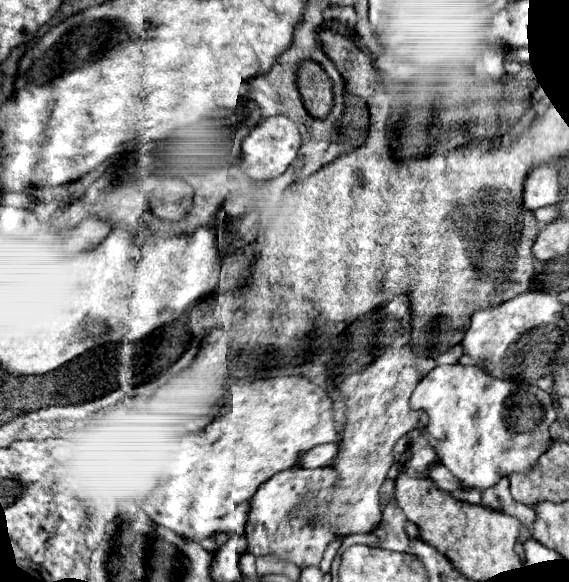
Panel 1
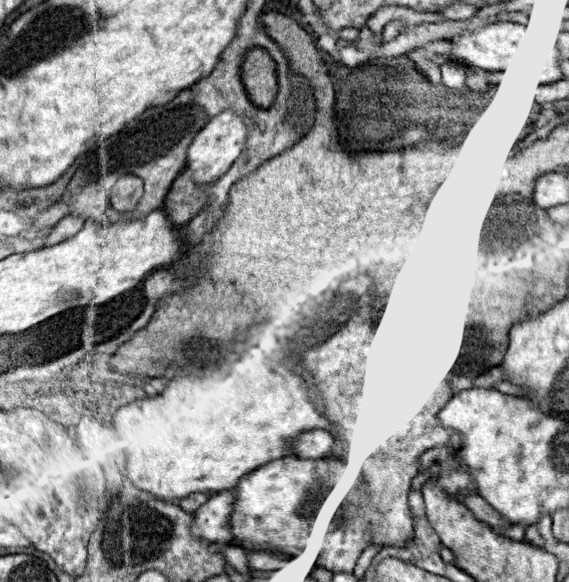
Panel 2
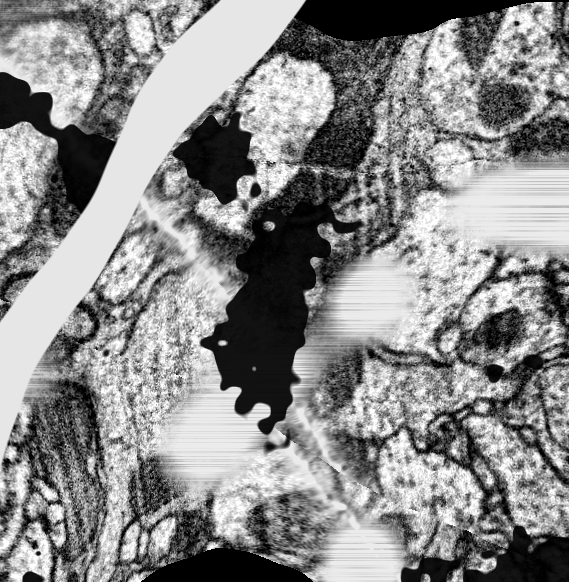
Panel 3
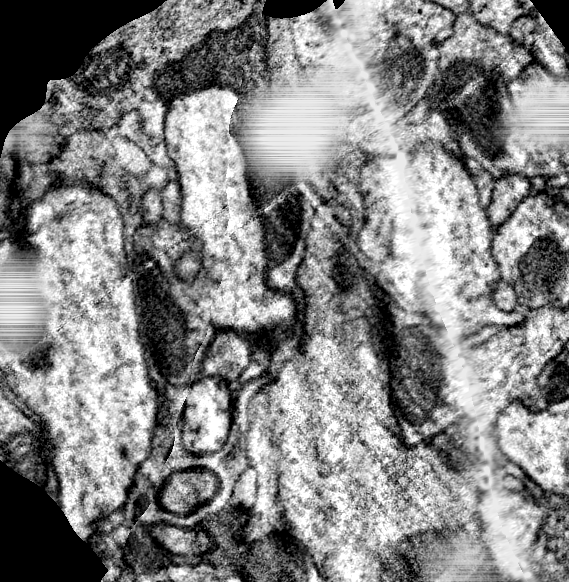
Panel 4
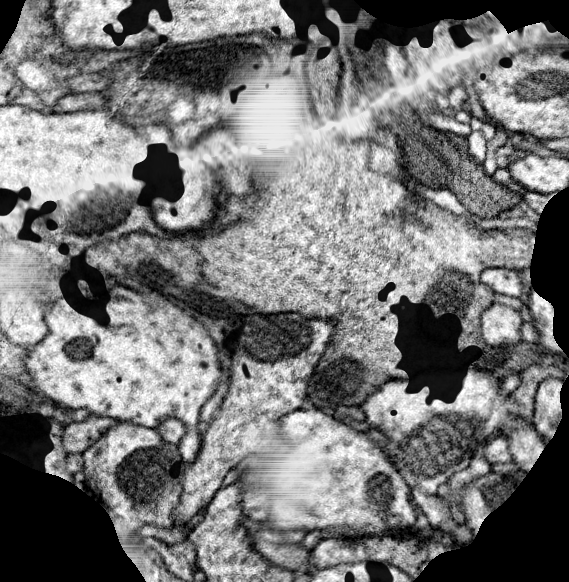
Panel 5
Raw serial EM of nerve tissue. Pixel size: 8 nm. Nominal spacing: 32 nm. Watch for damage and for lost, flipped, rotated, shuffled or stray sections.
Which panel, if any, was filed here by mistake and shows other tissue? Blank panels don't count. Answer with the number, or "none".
none

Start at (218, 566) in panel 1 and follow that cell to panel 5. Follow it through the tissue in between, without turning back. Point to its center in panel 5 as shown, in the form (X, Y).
(78, 438)

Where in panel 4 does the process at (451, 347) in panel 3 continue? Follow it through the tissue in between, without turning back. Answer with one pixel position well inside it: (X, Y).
(505, 297)

